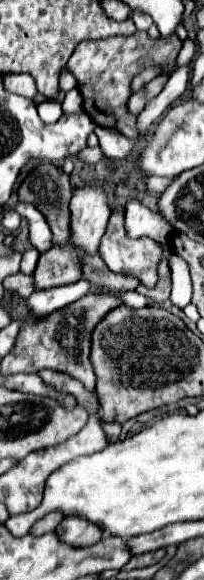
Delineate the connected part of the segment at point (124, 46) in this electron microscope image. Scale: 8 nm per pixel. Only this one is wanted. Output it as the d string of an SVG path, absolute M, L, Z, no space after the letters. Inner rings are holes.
M136 32L132 36L114 36L114 38L102 38L102 40L84 40L76 46L68 70L78 80L78 90L84 98L84 110L90 114L90 118L104 128L120 130L122 134L136 138L136 116L132 116L126 108L126 100L130 98L130 82L132 78L144 68L152 64L162 64L162 72L170 70L174 66L174 60L182 48L182 42L176 34L164 40L152 40L146 32Z

